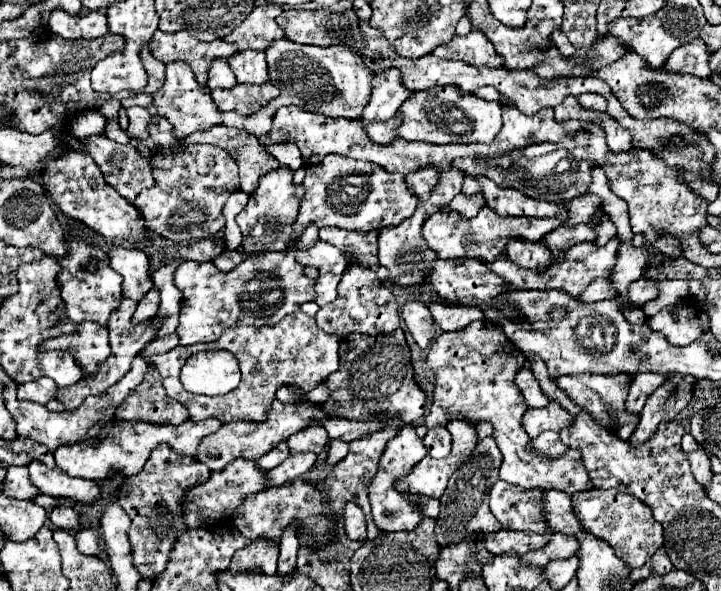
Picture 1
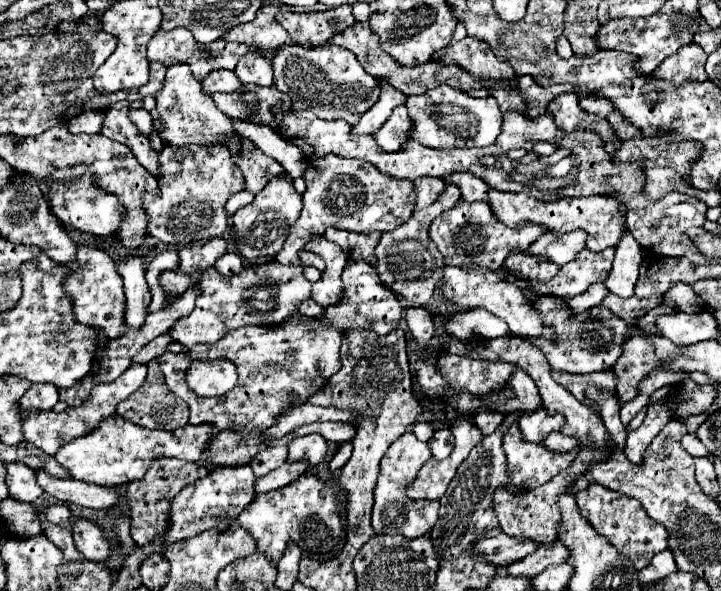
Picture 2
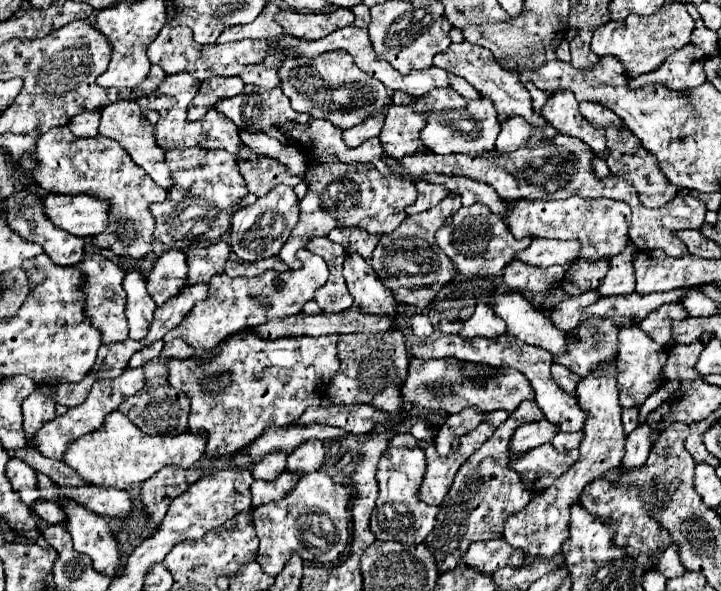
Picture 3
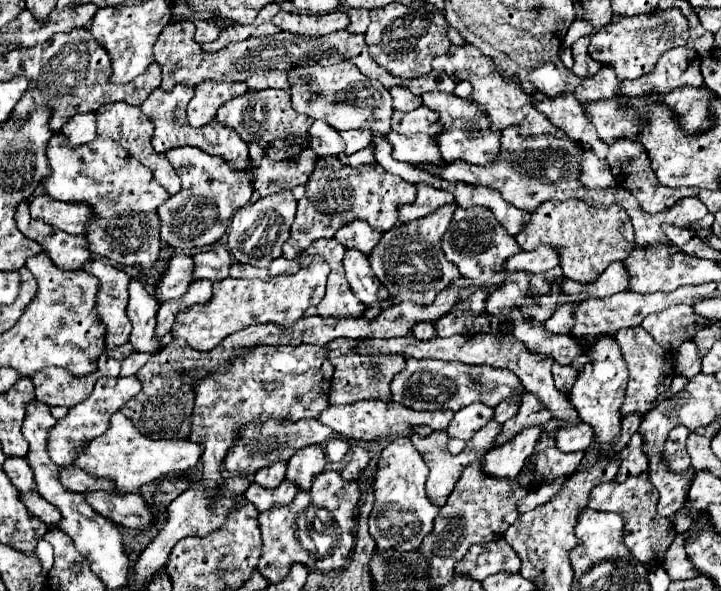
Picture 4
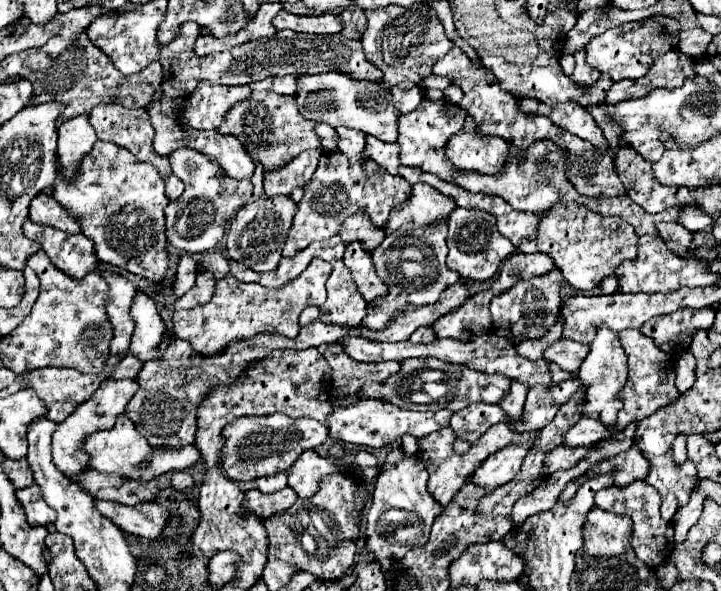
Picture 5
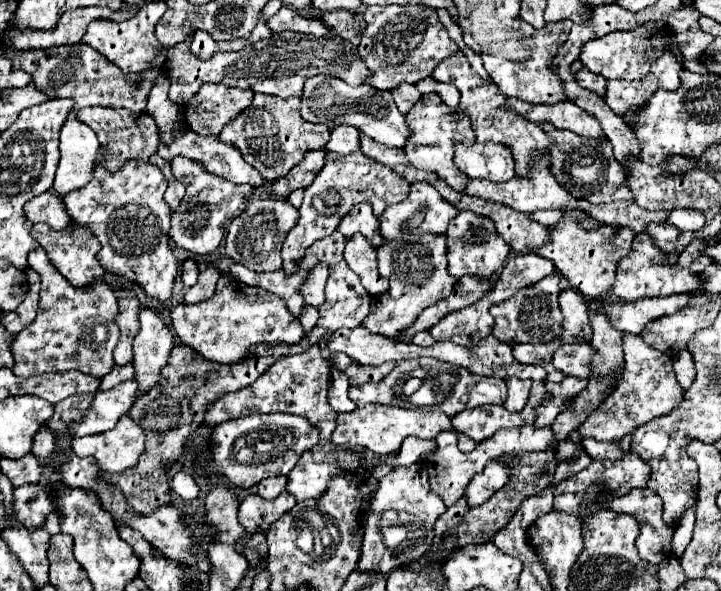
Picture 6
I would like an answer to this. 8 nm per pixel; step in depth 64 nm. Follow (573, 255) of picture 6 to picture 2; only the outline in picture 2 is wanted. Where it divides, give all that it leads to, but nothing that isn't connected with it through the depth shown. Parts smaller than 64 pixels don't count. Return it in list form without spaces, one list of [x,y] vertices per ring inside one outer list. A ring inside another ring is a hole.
[[[496,188],[488,190],[488,204],[492,212],[508,226],[516,226],[518,222],[540,222],[544,226],[550,226],[552,232],[570,232],[576,228],[582,228],[588,232],[586,246],[594,252],[600,252],[604,248],[616,246],[620,242],[622,230],[624,230],[624,214],[626,208],[616,198],[610,196],[588,196],[588,198],[564,198],[556,202],[540,202],[534,198],[526,198],[524,192],[500,192]]]

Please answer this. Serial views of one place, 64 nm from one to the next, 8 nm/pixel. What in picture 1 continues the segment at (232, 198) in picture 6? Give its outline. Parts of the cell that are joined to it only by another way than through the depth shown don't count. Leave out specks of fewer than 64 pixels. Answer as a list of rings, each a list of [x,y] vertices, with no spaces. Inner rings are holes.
[[[192,144],[192,148],[158,150],[150,164],[154,186],[140,192],[134,206],[144,212],[154,234],[176,242],[192,242],[212,238],[224,228],[222,206],[238,190],[238,164],[228,152],[210,144]]]

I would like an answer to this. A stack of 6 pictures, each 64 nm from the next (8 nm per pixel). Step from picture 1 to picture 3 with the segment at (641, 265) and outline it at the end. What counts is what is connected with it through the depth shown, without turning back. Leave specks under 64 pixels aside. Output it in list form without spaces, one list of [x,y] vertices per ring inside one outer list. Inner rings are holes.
[[[628,242],[628,246],[614,256],[604,282],[596,288],[602,296],[608,294],[628,296],[634,292],[634,282],[636,282],[634,256],[636,256],[636,246],[632,242]]]

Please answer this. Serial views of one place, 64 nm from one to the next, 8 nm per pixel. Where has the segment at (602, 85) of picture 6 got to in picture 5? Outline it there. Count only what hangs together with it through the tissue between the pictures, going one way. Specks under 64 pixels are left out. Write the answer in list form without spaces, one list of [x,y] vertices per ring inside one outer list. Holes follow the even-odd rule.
[[[584,48],[576,50],[574,58],[576,58],[576,68],[574,68],[572,80],[576,80],[576,84],[594,84],[594,82],[600,78],[600,72],[596,72],[596,68],[594,68],[594,66],[586,64]]]

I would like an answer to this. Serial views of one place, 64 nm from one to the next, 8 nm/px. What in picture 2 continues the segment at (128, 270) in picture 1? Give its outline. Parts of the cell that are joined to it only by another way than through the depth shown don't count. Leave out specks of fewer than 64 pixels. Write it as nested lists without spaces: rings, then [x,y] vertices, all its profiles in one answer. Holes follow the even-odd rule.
[[[128,256],[116,262],[116,272],[124,278],[126,292],[126,324],[130,328],[140,328],[146,320],[146,304],[150,300],[150,288],[144,278],[144,258]]]

